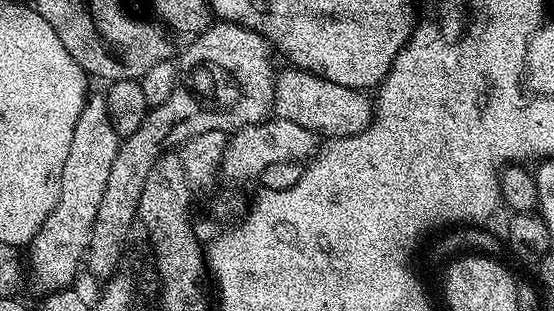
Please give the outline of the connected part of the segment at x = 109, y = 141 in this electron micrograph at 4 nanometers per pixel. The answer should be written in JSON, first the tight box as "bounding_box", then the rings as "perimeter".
{"bounding_box":[26,94,122,293],"perimeter":[[[89,94],[87,98],[83,100],[82,106],[84,108],[79,108],[78,114],[75,116],[74,122],[72,124],[72,140],[70,141],[70,153],[66,153],[66,165],[62,165],[62,181],[60,182],[60,192],[58,193],[58,201],[56,202],[56,207],[51,213],[46,217],[46,221],[42,225],[42,229],[38,229],[38,233],[32,239],[30,246],[27,248],[28,257],[26,255],[26,267],[30,272],[32,270],[32,279],[36,282],[36,287],[43,293],[51,293],[53,291],[67,291],[73,286],[72,283],[76,279],[76,274],[79,273],[80,267],[82,271],[82,264],[86,259],[86,248],[88,246],[88,238],[92,232],[92,226],[94,221],[98,217],[98,205],[102,205],[102,193],[106,193],[106,181],[110,181],[110,169],[114,166],[114,156],[118,153],[120,148],[120,140],[122,136],[114,129],[112,124],[112,116],[108,113],[108,101],[103,94],[92,95]]]}

